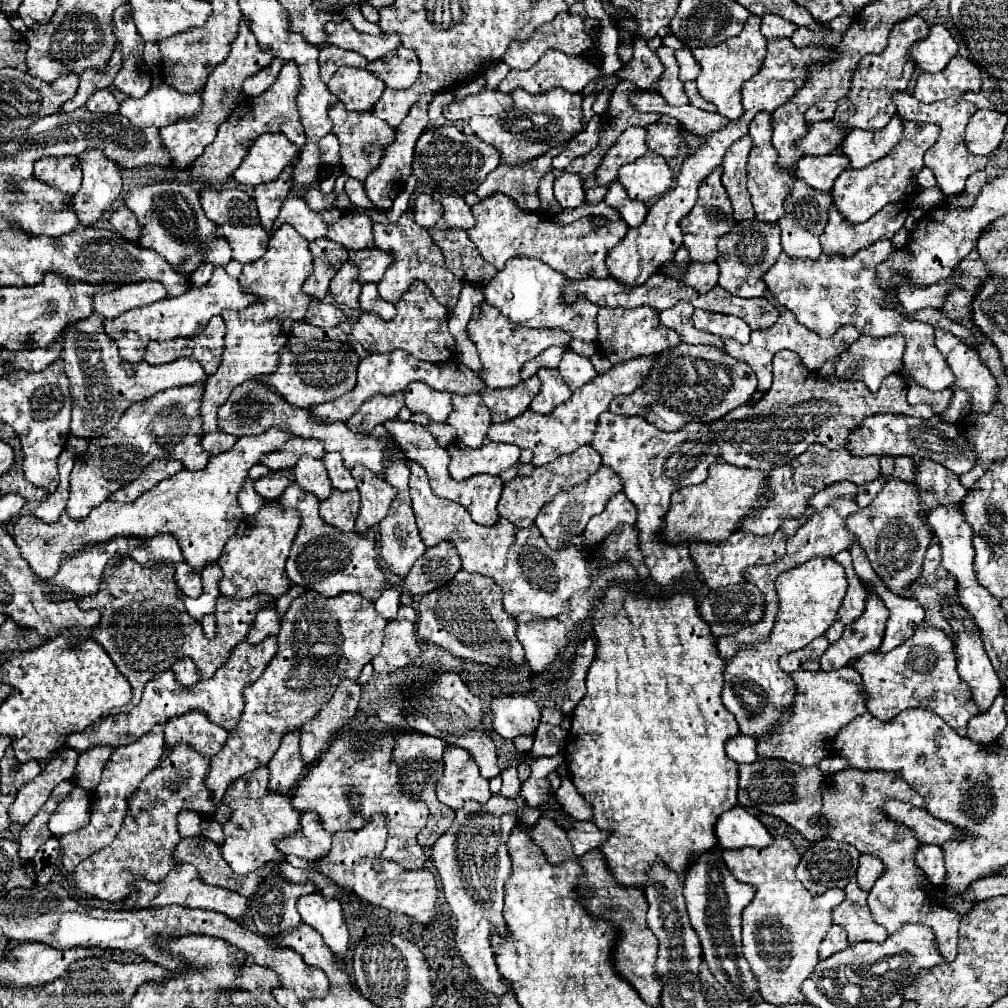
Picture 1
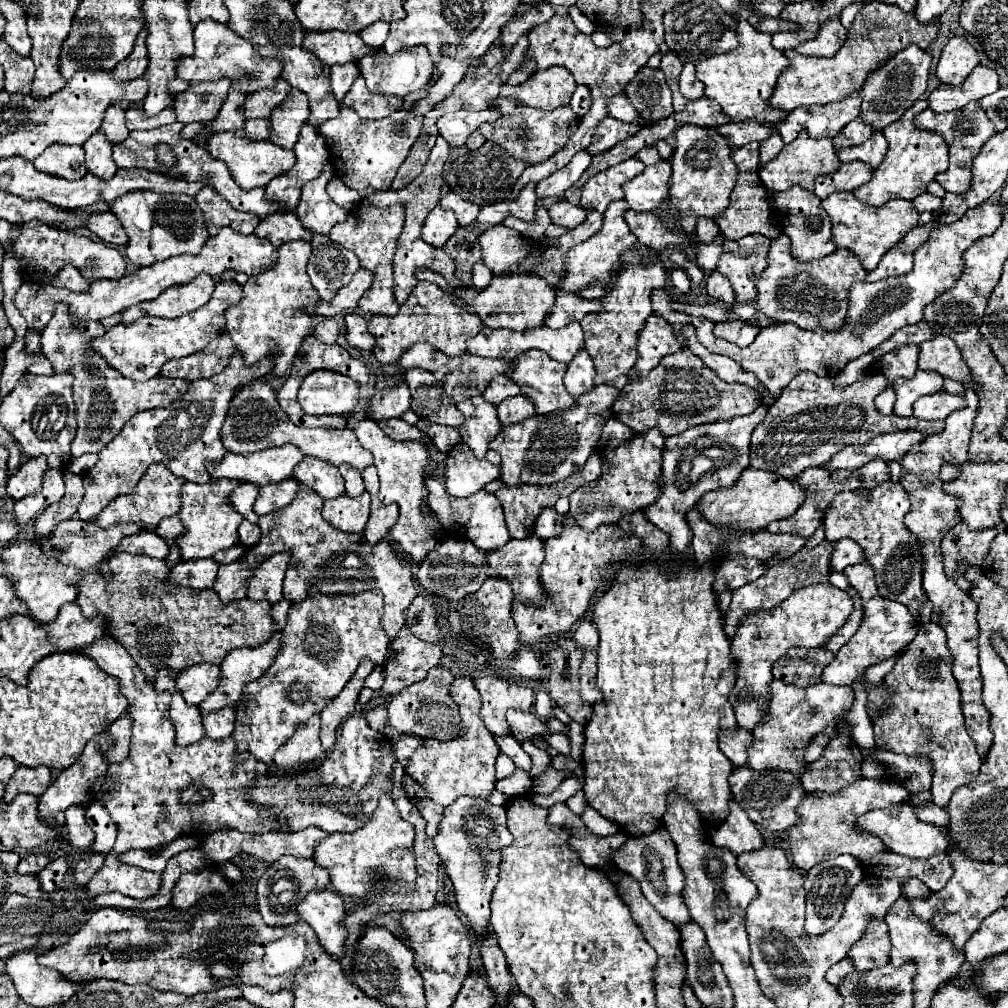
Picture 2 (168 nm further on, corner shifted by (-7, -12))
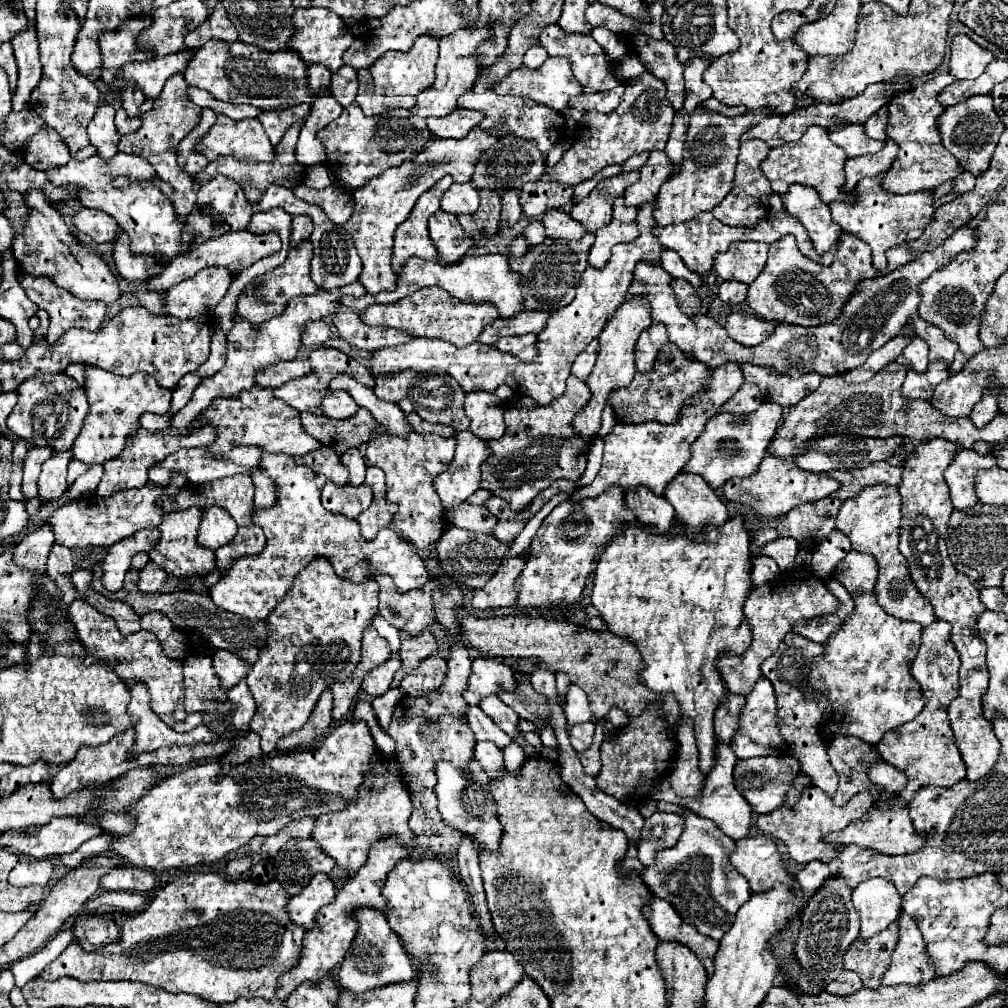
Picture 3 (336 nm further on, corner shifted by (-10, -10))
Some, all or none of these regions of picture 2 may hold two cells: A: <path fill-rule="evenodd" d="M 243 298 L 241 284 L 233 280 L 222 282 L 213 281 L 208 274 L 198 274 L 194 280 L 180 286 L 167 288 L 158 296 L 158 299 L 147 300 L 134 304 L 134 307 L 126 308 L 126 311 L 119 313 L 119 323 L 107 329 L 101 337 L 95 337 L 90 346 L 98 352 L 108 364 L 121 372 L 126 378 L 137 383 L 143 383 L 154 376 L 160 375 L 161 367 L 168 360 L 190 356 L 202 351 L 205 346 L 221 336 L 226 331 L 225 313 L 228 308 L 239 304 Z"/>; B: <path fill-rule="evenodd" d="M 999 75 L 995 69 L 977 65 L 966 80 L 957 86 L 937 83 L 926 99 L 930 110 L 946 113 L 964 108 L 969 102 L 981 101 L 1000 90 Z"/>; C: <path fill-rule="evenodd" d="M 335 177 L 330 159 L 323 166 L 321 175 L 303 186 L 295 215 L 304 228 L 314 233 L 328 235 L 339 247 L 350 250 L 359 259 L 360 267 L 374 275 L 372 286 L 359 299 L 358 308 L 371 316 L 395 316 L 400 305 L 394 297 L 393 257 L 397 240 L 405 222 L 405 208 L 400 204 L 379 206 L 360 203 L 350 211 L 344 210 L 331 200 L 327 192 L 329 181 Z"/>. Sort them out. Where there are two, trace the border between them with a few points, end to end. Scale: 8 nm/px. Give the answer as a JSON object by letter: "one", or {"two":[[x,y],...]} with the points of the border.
{"A":{"two":[[216,284],[209,299],[194,311],[174,318],[144,315],[135,321],[119,323]]},"B":"one","C":{"two":[[348,211],[346,217],[329,230],[328,235]]}}

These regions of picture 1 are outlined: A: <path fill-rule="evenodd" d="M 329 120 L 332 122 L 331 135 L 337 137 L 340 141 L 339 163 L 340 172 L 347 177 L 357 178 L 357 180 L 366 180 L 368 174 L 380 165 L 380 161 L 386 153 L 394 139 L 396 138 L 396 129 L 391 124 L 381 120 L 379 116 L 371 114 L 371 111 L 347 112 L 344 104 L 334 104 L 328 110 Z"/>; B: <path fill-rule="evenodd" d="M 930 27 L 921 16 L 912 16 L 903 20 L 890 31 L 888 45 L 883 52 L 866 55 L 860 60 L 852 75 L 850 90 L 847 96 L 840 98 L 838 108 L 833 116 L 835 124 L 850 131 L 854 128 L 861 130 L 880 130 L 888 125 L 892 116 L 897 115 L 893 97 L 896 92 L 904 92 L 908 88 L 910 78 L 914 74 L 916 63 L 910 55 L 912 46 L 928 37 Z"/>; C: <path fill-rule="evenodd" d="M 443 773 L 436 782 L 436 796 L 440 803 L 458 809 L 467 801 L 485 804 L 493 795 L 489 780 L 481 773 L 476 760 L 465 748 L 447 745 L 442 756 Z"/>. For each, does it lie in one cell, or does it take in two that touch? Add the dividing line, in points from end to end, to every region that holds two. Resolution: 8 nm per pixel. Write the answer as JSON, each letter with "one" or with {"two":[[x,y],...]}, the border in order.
{"A":"one","B":"one","C":"one"}

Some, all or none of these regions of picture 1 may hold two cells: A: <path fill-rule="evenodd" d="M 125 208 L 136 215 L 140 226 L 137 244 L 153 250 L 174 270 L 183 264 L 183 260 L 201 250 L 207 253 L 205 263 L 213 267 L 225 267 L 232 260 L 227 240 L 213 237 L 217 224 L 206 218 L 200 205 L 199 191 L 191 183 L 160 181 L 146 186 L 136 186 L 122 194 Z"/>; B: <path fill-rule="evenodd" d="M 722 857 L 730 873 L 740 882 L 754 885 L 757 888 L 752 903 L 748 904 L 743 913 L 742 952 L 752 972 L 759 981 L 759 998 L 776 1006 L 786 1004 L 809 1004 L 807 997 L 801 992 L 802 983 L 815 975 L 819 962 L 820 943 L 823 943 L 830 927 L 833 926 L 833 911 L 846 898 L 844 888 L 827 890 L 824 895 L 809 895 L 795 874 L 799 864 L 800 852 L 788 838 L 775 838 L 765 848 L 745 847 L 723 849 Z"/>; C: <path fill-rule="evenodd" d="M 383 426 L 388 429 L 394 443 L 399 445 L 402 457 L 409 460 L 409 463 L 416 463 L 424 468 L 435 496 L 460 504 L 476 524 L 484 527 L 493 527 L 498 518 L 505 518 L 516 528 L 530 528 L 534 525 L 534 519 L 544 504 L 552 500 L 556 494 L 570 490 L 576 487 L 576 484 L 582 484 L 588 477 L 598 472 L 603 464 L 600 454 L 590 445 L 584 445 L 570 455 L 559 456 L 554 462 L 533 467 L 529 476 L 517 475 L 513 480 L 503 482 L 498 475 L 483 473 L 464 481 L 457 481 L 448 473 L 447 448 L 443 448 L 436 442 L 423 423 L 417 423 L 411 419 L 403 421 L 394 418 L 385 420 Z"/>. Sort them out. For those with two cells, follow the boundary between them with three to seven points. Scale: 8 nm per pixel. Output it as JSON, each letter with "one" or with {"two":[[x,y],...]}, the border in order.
{"A":"one","B":"one","C":{"two":[[503,482],[499,500],[496,504],[496,514],[498,517]]}}

